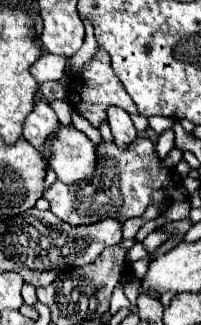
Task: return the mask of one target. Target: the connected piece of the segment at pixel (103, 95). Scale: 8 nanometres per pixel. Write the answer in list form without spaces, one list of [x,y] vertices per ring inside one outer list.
[[[97,49],[95,59],[87,65],[87,71],[83,73],[83,77],[77,79],[75,85],[71,85],[69,97],[71,97],[71,105],[75,105],[75,109],[77,109],[83,117],[87,117],[95,127],[99,127],[99,123],[103,123],[103,121],[107,119],[105,111],[107,111],[109,105],[121,105],[121,109],[125,109],[125,111],[131,115],[131,119],[133,119],[133,123],[135,123],[135,127],[137,127],[139,133],[141,133],[143,129],[147,129],[147,125],[149,125],[149,123],[147,123],[147,117],[143,117],[143,115],[135,109],[135,103],[131,101],[129,93],[123,89],[121,81],[115,77],[115,73],[113,73],[113,69],[111,69],[111,59],[107,57],[107,53],[105,53],[103,49]]]

